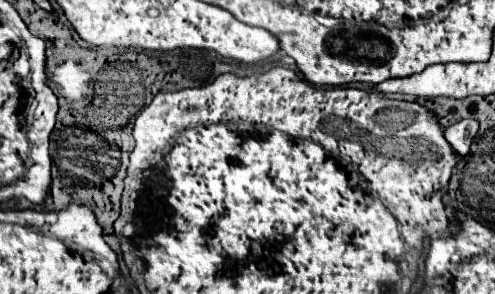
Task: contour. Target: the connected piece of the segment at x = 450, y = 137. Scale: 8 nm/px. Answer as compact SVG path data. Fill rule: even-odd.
M463 119L463 121L447 127L445 137L459 155L467 155L469 147L471 147L471 141L477 135L477 131L479 131L479 121Z

